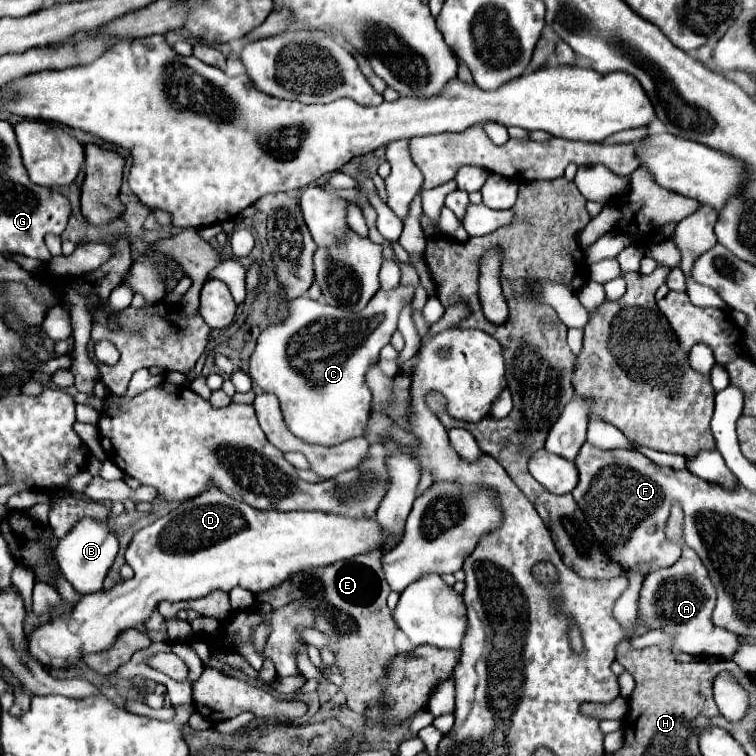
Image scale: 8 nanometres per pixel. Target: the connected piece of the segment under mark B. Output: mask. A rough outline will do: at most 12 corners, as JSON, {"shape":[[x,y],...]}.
{"shape":[[80,521],[54,549],[78,595],[102,589],[112,525]]}

